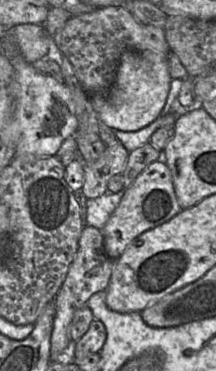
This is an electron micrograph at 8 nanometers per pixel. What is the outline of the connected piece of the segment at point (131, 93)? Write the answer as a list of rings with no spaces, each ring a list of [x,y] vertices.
[[[128,49],[120,57],[115,80],[105,97],[90,97],[99,120],[113,129],[138,131],[162,113],[170,92],[168,59],[152,51]]]

